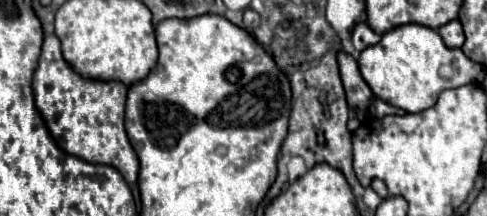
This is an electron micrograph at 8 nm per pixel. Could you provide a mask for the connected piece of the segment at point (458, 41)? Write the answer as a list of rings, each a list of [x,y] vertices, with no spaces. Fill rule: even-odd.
[[[458,19],[448,21],[446,25],[442,25],[442,27],[438,29],[438,33],[442,35],[442,39],[444,39],[444,43],[446,43],[448,47],[460,47],[460,45],[464,43],[462,25],[460,25],[460,21],[458,21]]]

